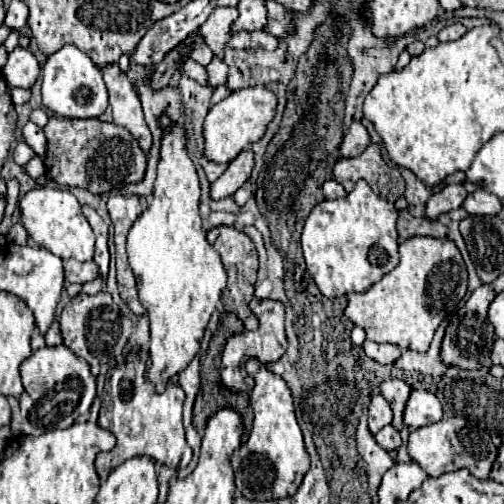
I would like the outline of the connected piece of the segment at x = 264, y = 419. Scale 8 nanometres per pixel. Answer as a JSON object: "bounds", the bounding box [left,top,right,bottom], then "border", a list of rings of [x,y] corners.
{"bounds":[232,359,310,501],"border":[[[250,359],[246,363],[246,371],[254,379],[254,389],[250,391],[250,405],[254,409],[254,427],[250,439],[232,455],[236,489],[246,499],[256,501],[284,499],[296,493],[296,489],[302,483],[302,477],[310,469],[310,459],[304,447],[302,431],[294,415],[292,395],[286,381],[268,371],[256,359]]]}

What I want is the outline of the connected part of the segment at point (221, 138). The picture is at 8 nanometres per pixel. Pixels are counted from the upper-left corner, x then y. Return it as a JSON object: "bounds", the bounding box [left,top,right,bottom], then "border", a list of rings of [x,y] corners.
{"bounds":[202,87,276,163],"border":[[[266,87],[240,89],[230,93],[220,103],[212,105],[202,127],[204,157],[214,163],[230,163],[242,149],[250,147],[264,135],[266,125],[274,117],[274,109],[276,109],[276,95]]]}

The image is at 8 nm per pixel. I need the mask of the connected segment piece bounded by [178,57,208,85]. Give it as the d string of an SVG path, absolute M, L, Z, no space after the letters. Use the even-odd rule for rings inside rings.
M184 59L182 63L180 63L180 67L178 67L182 73L186 73L188 77L192 77L194 81L198 81L200 85L208 85L208 75L206 75L206 71L204 71L204 67L200 65L200 63L196 63L194 59Z

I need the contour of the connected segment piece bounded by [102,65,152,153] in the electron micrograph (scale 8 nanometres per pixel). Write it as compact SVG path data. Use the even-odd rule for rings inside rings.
M118 65L104 67L102 73L104 73L104 83L106 83L108 95L110 95L110 107L114 111L114 123L120 127L126 127L134 135L134 139L138 141L142 151L148 153L148 149L152 147L152 135L144 121L142 105L140 105L140 99L134 91L132 83L118 69Z

